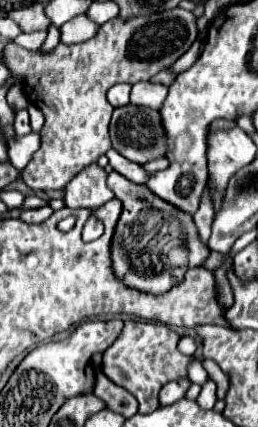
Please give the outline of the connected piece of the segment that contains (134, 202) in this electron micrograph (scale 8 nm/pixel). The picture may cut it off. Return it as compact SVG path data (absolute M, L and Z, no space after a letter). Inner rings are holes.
M117 171L109 173L107 187L123 203L109 253L113 273L121 283L141 289L143 293L167 293L167 289L179 285L179 277L173 275L173 269L189 269L189 257L197 257L197 263L191 259L191 267L203 265L203 261L209 257L211 251L201 241L195 221L189 213L169 205L167 201L161 201L161 197L157 197L147 185L131 183Z

